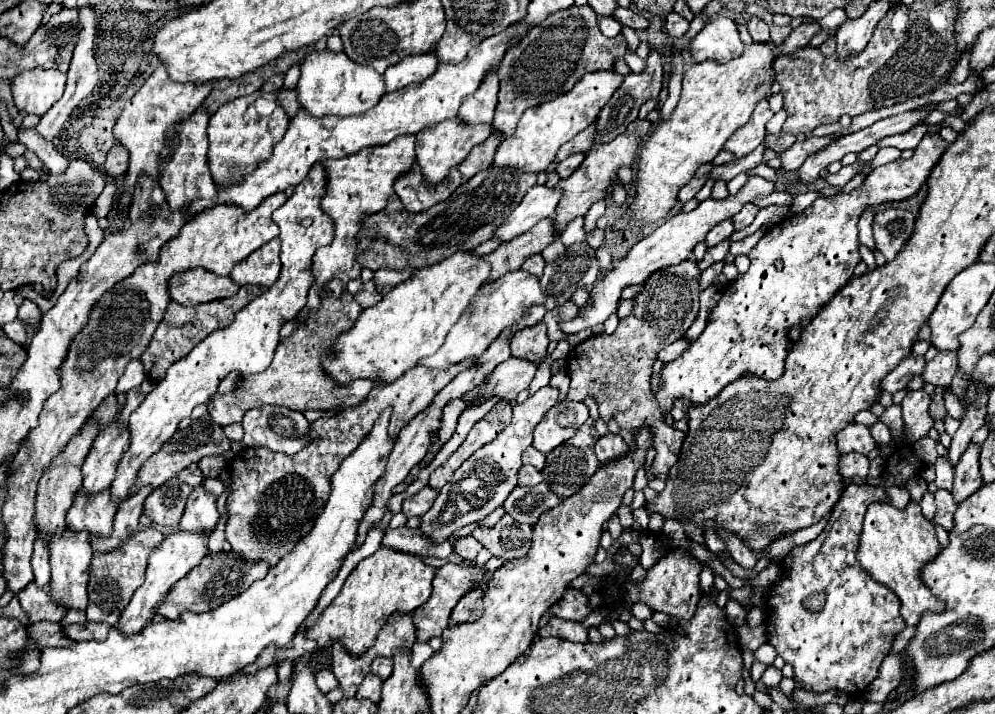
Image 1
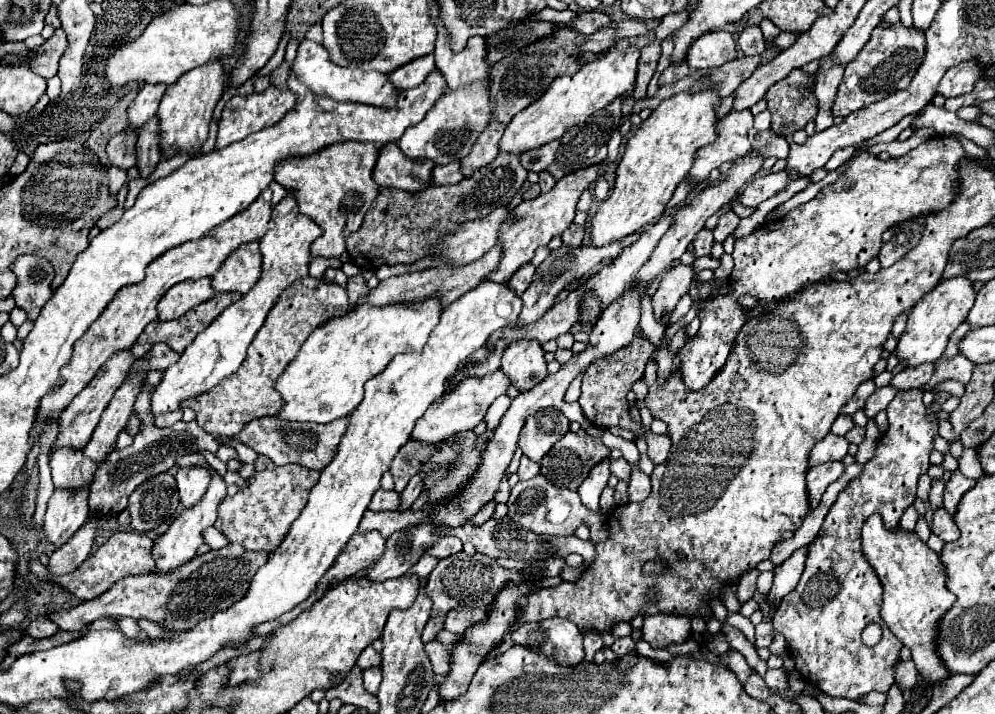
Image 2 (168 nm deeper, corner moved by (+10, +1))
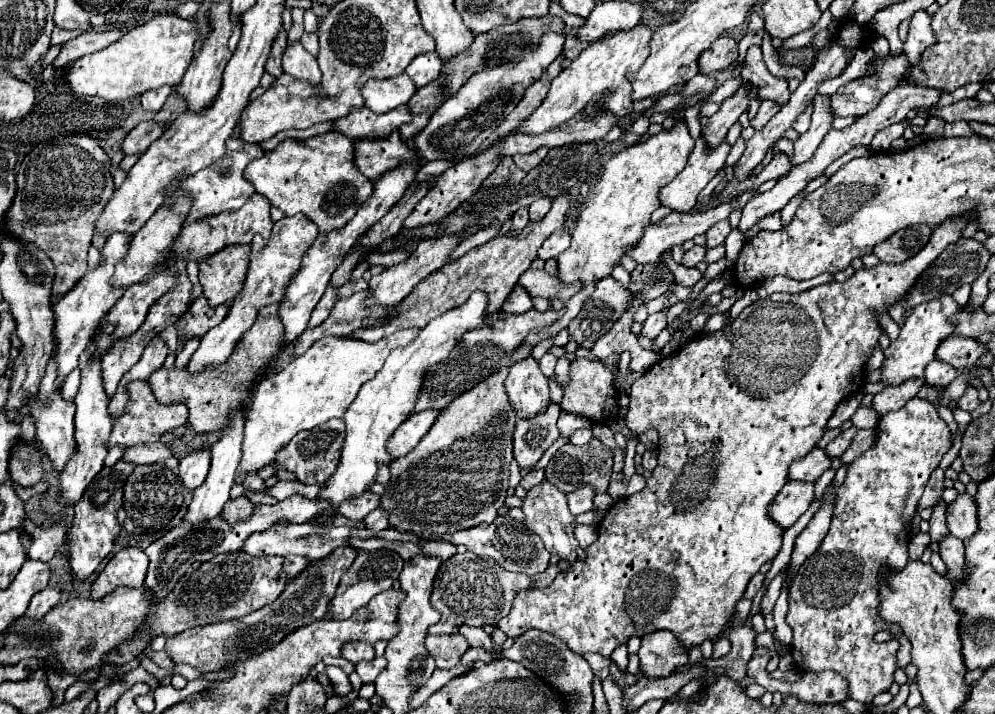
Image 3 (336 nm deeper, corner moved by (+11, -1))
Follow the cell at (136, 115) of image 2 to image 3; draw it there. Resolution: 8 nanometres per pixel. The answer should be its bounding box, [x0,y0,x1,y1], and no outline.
[140,86,172,112]

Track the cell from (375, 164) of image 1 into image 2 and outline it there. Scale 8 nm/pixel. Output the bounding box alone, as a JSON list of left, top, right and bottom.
[275,142,379,258]

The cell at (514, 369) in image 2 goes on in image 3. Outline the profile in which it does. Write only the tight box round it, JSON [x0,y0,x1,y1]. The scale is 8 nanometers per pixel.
[504,356,550,418]

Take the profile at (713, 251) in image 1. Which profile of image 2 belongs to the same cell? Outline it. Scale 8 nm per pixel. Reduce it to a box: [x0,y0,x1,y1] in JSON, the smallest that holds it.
[653,264,695,322]

